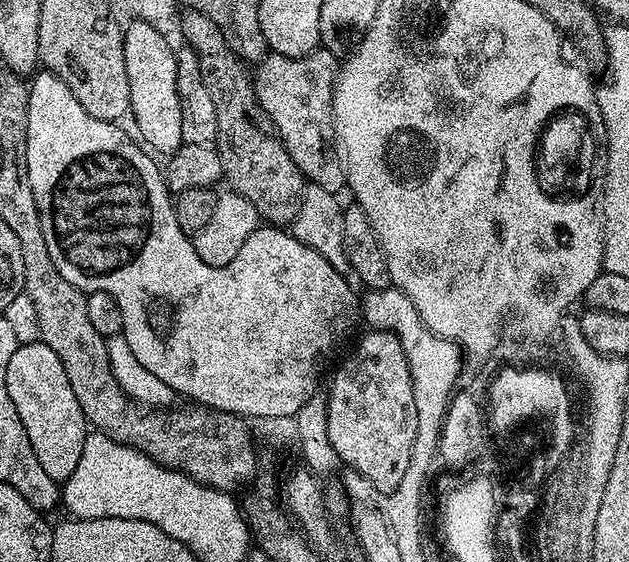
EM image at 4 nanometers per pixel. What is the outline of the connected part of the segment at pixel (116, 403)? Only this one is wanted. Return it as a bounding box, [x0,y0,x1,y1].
[20,227,167,457]

